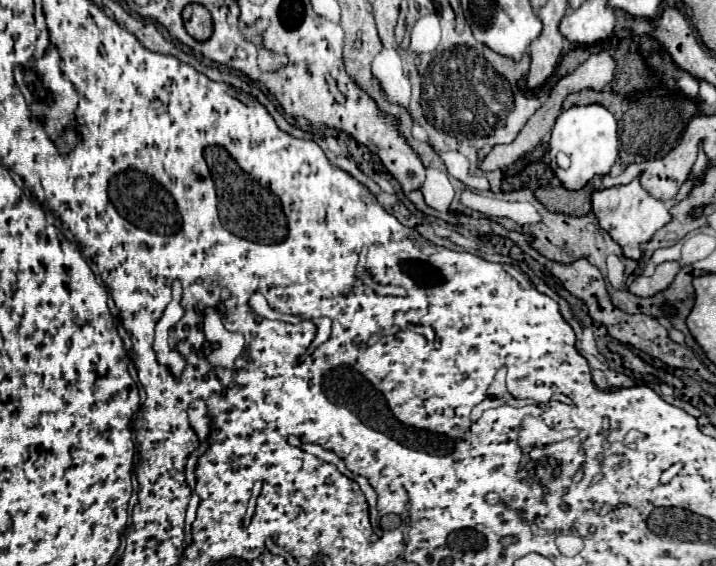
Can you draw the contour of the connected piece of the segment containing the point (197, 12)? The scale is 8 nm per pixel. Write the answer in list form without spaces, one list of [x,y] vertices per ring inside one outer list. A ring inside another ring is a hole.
[[[189,4],[183,10],[183,24],[189,36],[193,36],[199,42],[205,42],[213,34],[213,18],[209,10],[201,4]]]

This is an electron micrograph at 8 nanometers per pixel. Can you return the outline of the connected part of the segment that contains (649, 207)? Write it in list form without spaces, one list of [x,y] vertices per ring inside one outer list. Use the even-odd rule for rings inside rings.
[[[635,178],[627,186],[613,186],[613,188],[605,188],[605,190],[595,190],[593,192],[593,214],[599,220],[599,228],[607,230],[607,234],[623,248],[623,256],[639,260],[637,246],[643,242],[649,242],[653,238],[653,234],[671,220],[669,208],[673,204],[677,204],[679,200],[687,198],[691,188],[693,188],[693,182],[689,180],[679,190],[677,198],[673,198],[669,202],[661,202],[661,200],[655,200],[649,192],[645,192],[639,184],[639,178]]]

